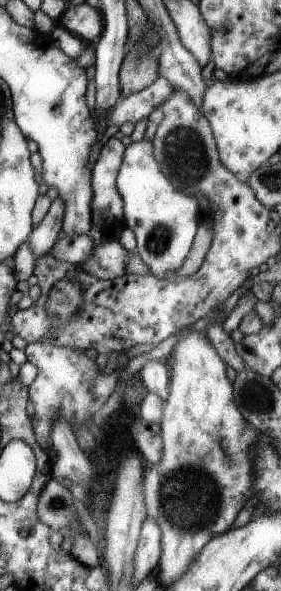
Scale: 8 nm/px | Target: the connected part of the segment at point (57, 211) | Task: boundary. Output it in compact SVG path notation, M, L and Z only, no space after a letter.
M56 197L47 211L47 214L40 220L40 223L31 233L31 250L35 256L35 264L46 252L50 252L56 243L59 231L62 229L62 220L65 210L64 200Z

